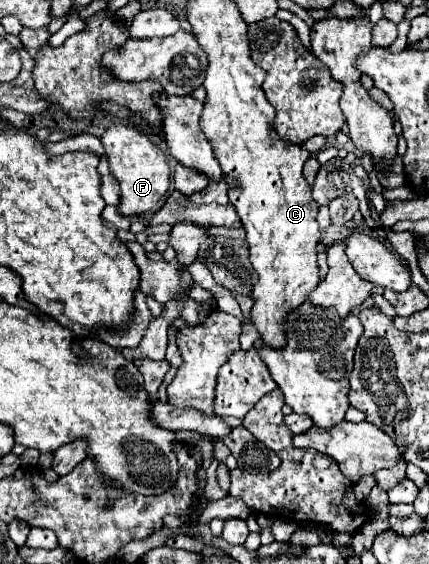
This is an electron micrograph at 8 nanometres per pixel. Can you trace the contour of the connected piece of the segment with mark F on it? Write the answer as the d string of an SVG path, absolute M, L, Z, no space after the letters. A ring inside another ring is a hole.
M113 123L101 137L101 143L105 145L107 151L109 171L119 181L121 187L119 213L125 217L137 217L153 209L169 189L171 169L165 153L137 127L123 125L123 123Z

